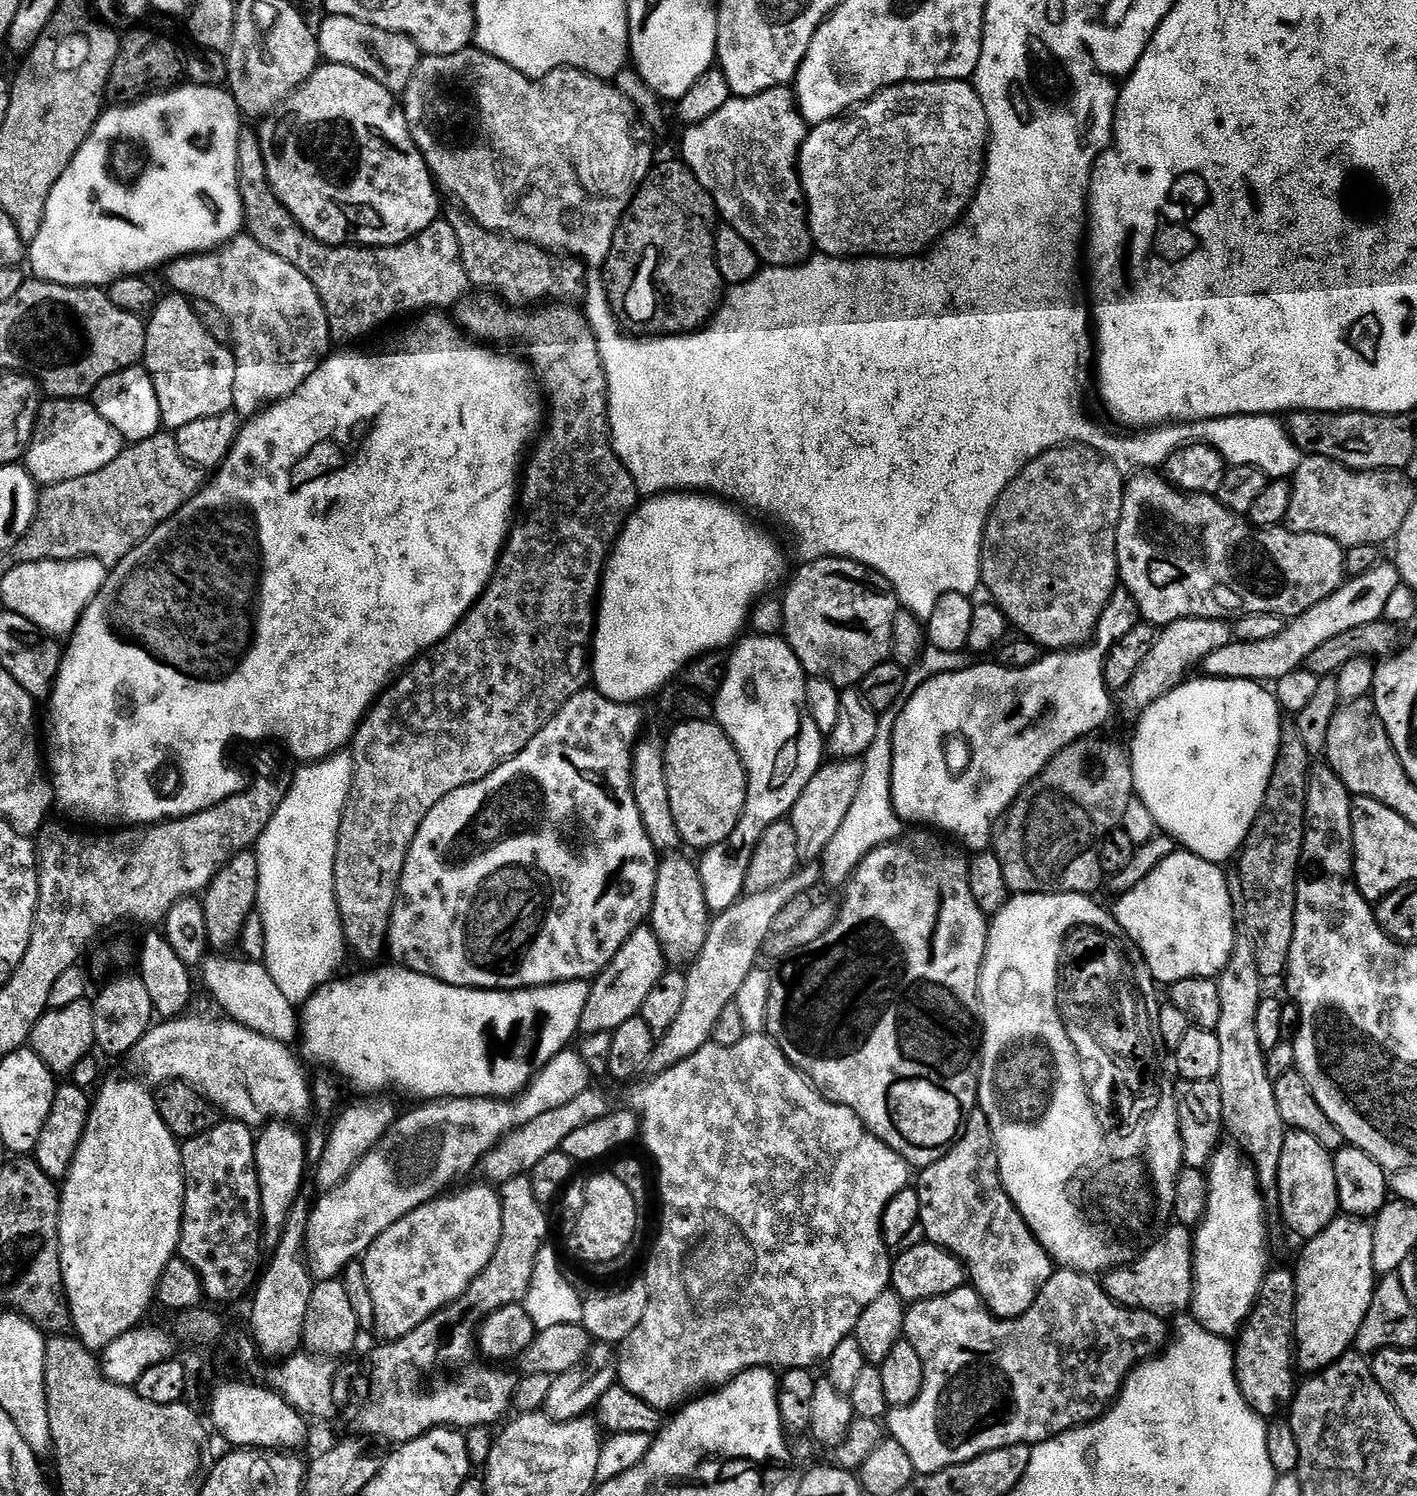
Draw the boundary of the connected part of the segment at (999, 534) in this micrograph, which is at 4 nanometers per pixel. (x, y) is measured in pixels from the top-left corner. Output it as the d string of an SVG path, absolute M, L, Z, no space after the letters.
M1066 444L1058 448L1051 448L1046 454L1034 459L1020 472L1012 484L1000 495L1000 500L992 509L988 517L988 526L984 529L984 558L980 564L980 574L983 587L988 587L988 592L993 601L1004 611L1009 625L1016 628L1017 633L1023 634L1027 639L1039 644L1041 649L1052 652L1067 652L1083 648L1096 635L1096 627L1112 597L1118 591L1120 567L1116 557L1116 535L1119 532L1120 519L1124 506L1124 489L1126 476L1120 473L1121 465L1115 459L1100 453L1096 448L1090 448L1087 444Z

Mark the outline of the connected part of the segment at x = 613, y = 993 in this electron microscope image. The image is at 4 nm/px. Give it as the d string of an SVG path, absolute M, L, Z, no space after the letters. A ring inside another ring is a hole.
M648 926L637 928L618 950L611 964L604 969L603 979L599 981L601 984L592 988L592 996L580 1019L579 1031L585 1037L597 1032L611 1033L618 1026L622 1026L622 1022L641 1015L646 998L666 975L664 964L666 965L664 947L655 931ZM605 978L608 980L604 980Z

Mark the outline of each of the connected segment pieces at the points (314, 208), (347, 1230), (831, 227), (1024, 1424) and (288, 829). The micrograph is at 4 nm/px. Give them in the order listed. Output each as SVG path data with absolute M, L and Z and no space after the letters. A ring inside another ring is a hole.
M324 62L309 77L308 81L292 94L287 101L286 107L280 113L282 113L280 121L273 128L259 129L258 132L260 148L264 152L264 165L268 171L268 181L271 182L272 189L277 198L282 202L282 206L286 206L288 213L314 239L321 240L324 244L334 244L337 246L352 245L366 248L389 248L390 246L405 244L406 241L414 239L415 236L420 236L434 221L441 219L441 193L438 191L437 181L434 179L431 170L428 169L425 153L420 153L422 151L421 145L416 144L410 134L410 126L406 122L406 114L397 93L391 92L386 86L382 86L382 82L362 74L362 70L354 70L354 66L338 66L337 64ZM352 207L365 208L366 211L373 212L376 216L355 216L352 212L340 212L340 208Z
M565 1050L555 1056L547 1066L544 1067L543 1071L536 1076L536 1079L526 1088L523 1094L513 1102L511 1099L507 1100L437 1100L435 1102L425 1103L414 1112L410 1113L409 1116L401 1115L397 1119L396 1123L388 1129L388 1135L376 1145L375 1148L370 1149L366 1155L359 1160L358 1163L352 1168L352 1173L344 1179L344 1183L339 1188L329 1191L327 1193L328 1198L317 1206L316 1210L312 1214L312 1225L307 1225L306 1228L306 1250L307 1259L310 1261L310 1267L317 1277L321 1281L334 1280L341 1275L340 1271L347 1266L351 1260L359 1261L363 1257L364 1253L372 1247L372 1244L383 1235L386 1230L390 1230L392 1226L398 1223L399 1220L411 1214L421 1208L423 1204L431 1204L433 1200L443 1197L445 1193L449 1191L447 1189L455 1182L459 1176L468 1176L472 1171L481 1167L482 1161L493 1148L499 1144L504 1137L511 1136L517 1128L524 1128L534 1118L538 1118L542 1114L546 1114L550 1110L554 1110L558 1106L566 1106L574 1098L578 1098L578 1094L589 1091L590 1084L588 1084L588 1078L590 1079L590 1071L588 1068L587 1061L581 1056L579 1051Z
M935 80L925 84L895 84L893 88L885 88L872 97L867 104L859 105L851 114L843 118L837 118L828 121L826 124L817 124L808 133L807 139L804 140L803 147L800 148L800 181L804 186L804 199L808 201L808 225L812 230L812 243L823 255L838 256L841 258L916 258L921 254L927 253L939 241L945 232L956 227L960 223L965 212L972 207L972 201L976 198L976 191L980 189L980 181L984 178L984 166L988 154L988 144L990 129L988 127L988 115L982 106L982 98L976 92L975 87L967 80Z
M1060 1268L1053 1271L1031 1310L1022 1314L1017 1320L1000 1320L984 1305L983 1298L976 1293L975 1288L965 1286L945 1296L911 1305L904 1318L904 1336L918 1350L918 1354L924 1362L924 1389L920 1397L909 1408L891 1409L886 1420L886 1428L891 1439L896 1440L910 1454L910 1460L916 1467L917 1473L929 1476L935 1472L953 1468L955 1464L965 1464L999 1448L1015 1444L1029 1446L1043 1444L1072 1428L1078 1428L1082 1424L1095 1423L1115 1404L1133 1368L1141 1362L1161 1355L1162 1349L1170 1340L1170 1324L1167 1319L1149 1312L1120 1307L1110 1298L1110 1294L1106 1294L1103 1283L1095 1275L1076 1272L1073 1268Z
M341 750L326 760L310 762L301 768L304 769L283 793L278 810L259 838L260 852L255 853L260 874L256 907L266 934L263 963L278 990L297 1006L303 1006L337 975L336 967L344 960L344 948L346 952L344 922L336 901L336 852L340 848L344 809L352 794L352 783L356 781L356 763L351 751Z

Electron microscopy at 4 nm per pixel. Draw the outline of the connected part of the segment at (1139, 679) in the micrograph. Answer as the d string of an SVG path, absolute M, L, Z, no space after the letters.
M1186 618L1168 625L1159 633L1154 647L1142 664L1130 678L1130 682L1122 693L1124 708L1128 712L1142 714L1155 700L1160 700L1168 692L1172 692L1179 684L1185 683L1191 668L1199 669L1204 659L1214 650L1233 643L1234 628L1227 619L1207 620L1206 618Z

